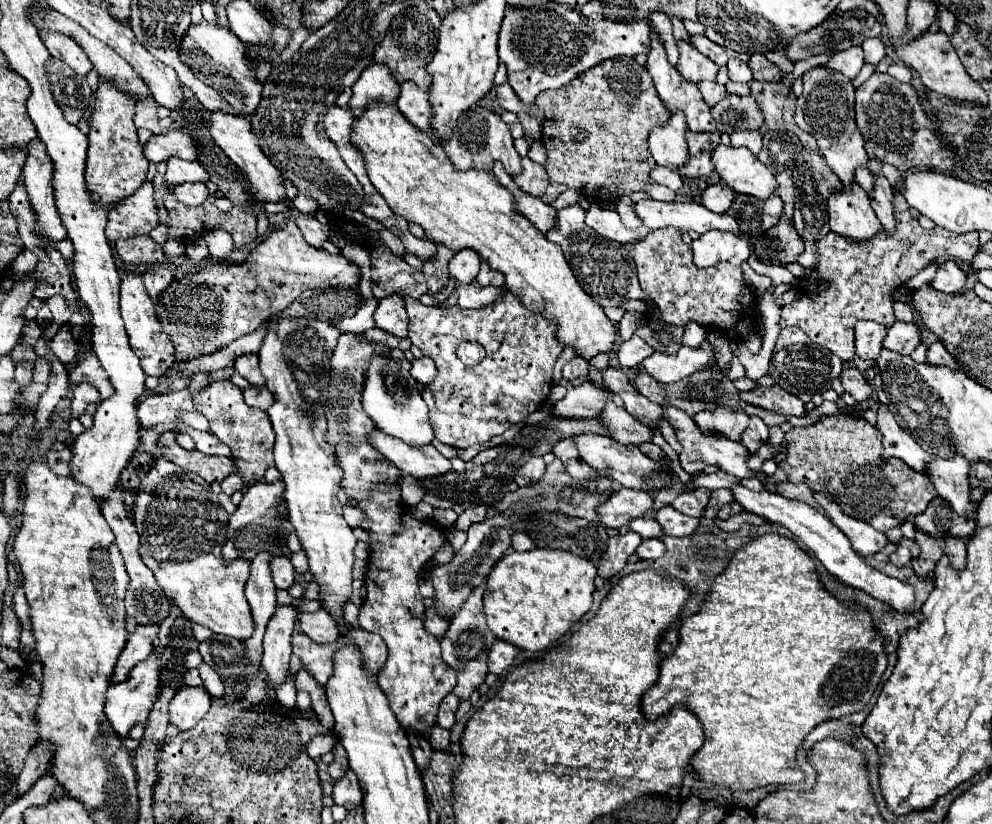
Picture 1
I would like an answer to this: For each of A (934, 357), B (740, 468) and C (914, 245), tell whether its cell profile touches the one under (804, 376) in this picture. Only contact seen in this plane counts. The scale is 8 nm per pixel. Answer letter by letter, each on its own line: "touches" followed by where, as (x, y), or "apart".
A: apart
B: apart
C: touches (813, 341)

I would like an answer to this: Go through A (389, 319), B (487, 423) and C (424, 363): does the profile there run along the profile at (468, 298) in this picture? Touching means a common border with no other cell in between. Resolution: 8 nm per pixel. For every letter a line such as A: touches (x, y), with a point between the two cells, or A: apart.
A: apart
B: touches (482, 306)
C: apart

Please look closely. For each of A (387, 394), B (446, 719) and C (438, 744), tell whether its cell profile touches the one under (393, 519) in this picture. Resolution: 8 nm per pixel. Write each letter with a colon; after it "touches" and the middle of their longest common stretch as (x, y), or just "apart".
A: touches (364, 384)
B: touches (439, 706)
C: touches (430, 729)

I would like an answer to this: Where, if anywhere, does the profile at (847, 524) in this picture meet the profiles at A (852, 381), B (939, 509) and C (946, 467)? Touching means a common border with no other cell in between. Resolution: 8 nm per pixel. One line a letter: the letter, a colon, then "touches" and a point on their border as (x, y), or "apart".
A: apart
B: apart
C: apart

